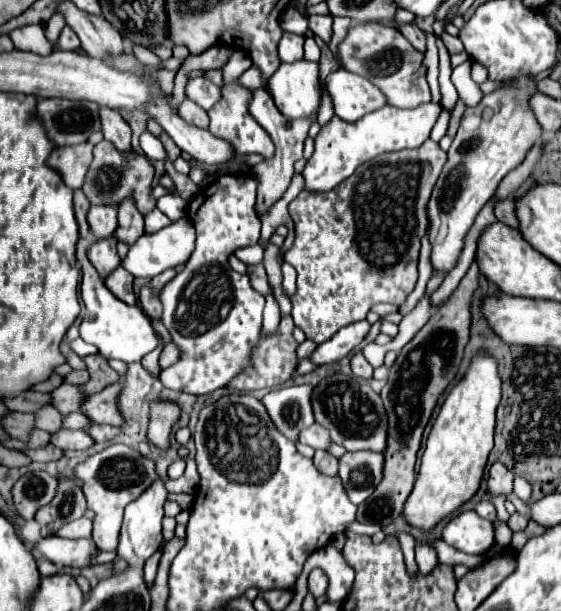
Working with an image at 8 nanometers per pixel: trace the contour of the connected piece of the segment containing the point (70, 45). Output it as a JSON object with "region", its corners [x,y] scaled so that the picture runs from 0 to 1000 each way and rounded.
{"region":[[[118,43],[103,62],[103,72],[100,72],[100,82],[135,82],[139,79],[139,62],[135,56]]]}

